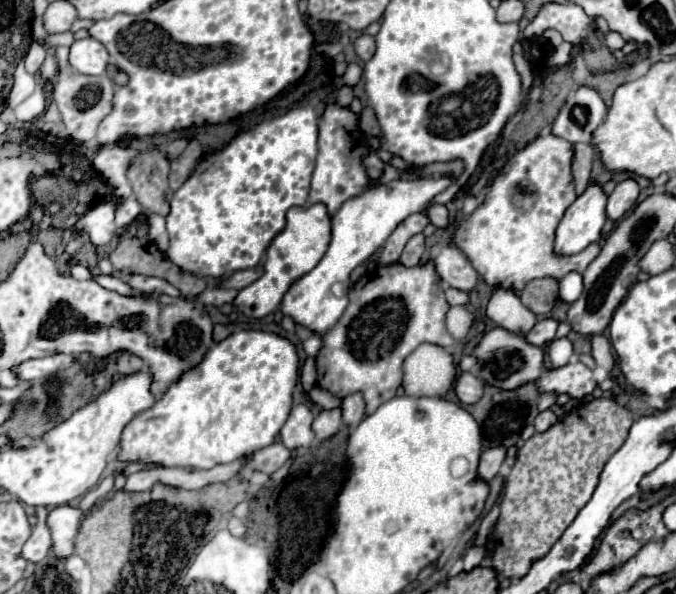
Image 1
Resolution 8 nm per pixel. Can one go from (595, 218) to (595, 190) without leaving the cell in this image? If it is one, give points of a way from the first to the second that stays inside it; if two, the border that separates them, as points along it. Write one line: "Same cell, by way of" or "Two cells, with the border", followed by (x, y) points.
Same cell, by way of (594, 204)

